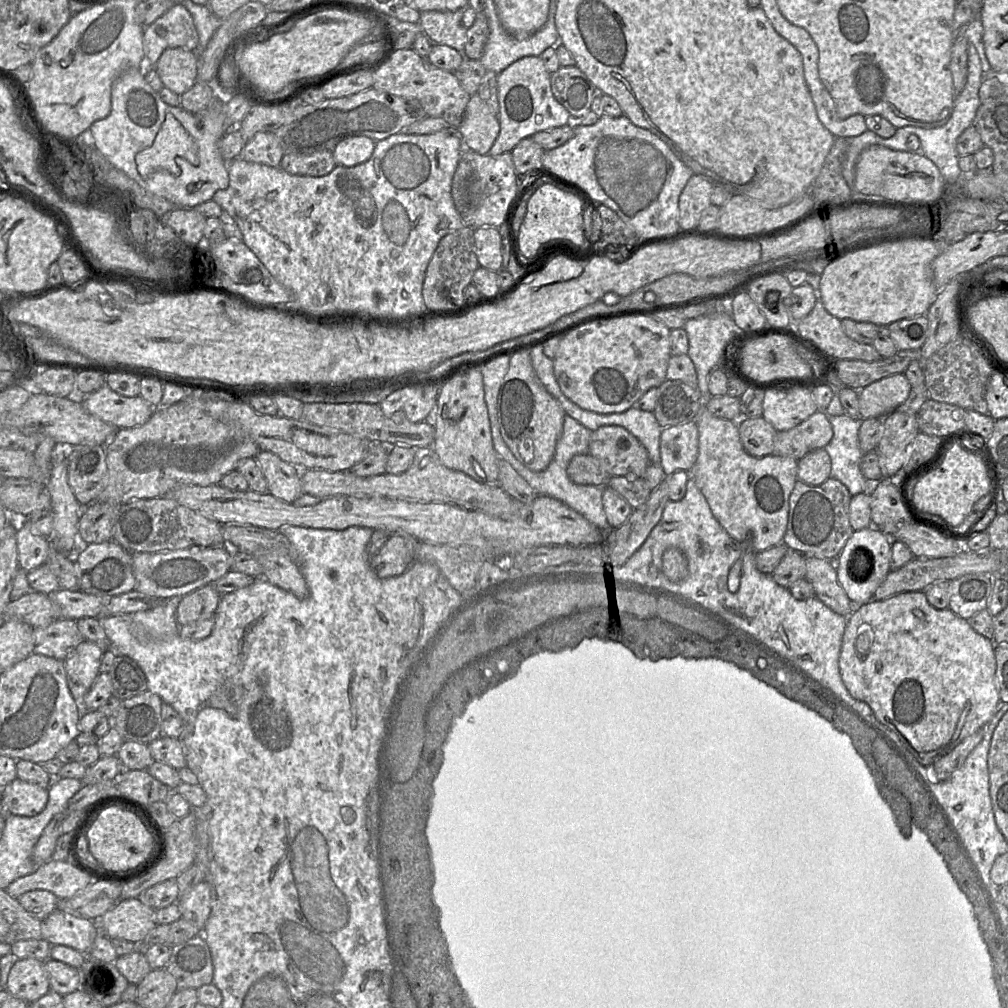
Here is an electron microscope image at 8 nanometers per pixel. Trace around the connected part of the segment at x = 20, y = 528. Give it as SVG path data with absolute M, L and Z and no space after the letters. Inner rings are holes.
M27 519L17 523L16 539L19 568L29 572L45 564L49 551L49 539L32 533Z

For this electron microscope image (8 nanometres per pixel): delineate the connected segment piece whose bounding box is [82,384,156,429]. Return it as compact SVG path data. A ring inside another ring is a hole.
M107 384L86 394L82 404L91 415L111 424L116 429L141 426L156 410L142 397L121 396Z

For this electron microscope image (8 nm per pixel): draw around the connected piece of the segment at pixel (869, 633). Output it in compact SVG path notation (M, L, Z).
M924 591L902 592L884 600L870 600L863 605L855 606L853 612L847 617L839 656L841 677L850 694L855 699L866 702L874 711L876 717L899 736L909 751L926 761L937 761L938 758L950 752L966 737L982 729L995 715L1000 704L996 667L993 640L977 633L968 620L956 615L950 608L936 609L933 607Z

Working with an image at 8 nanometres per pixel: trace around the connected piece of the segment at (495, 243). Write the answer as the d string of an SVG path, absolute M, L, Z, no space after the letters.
M482 226L474 230L475 254L479 266L498 272L502 267L502 243L498 228Z

